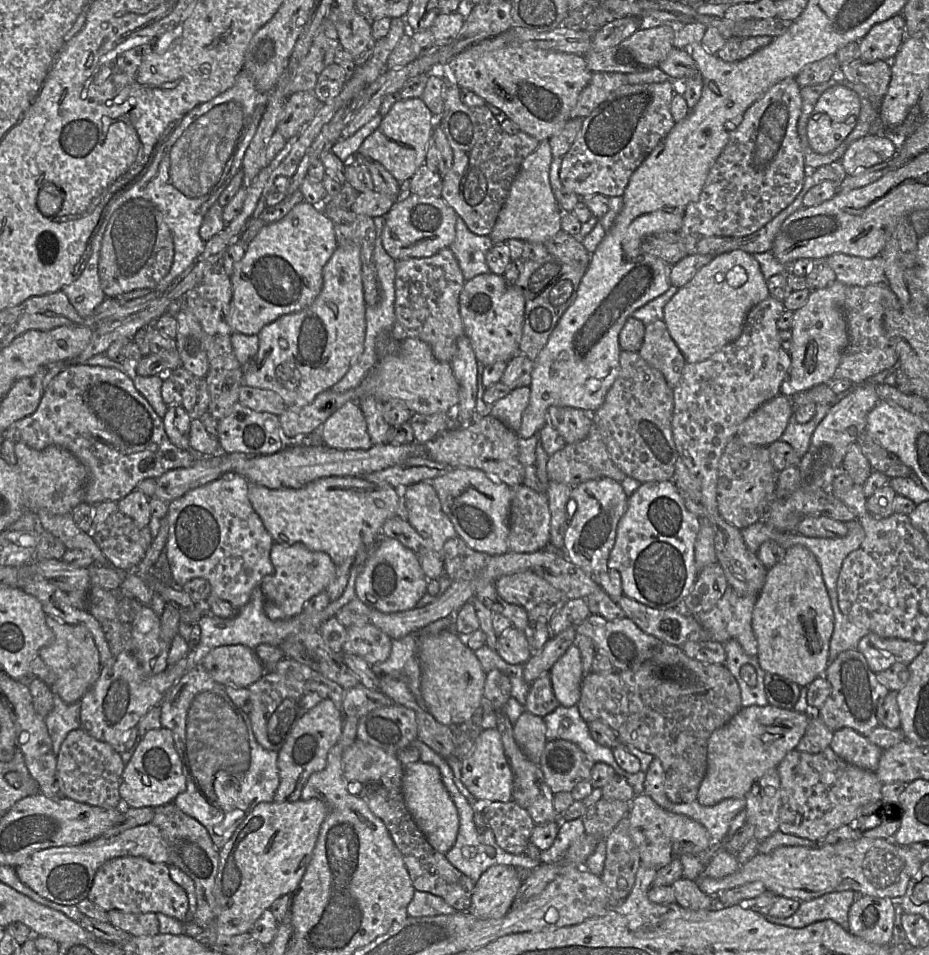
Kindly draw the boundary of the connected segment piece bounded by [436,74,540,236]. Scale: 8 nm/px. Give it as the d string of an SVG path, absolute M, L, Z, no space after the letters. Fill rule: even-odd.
M443 74L443 83L444 108L442 114L436 119L453 151L453 164L451 170L442 177L441 197L465 221L470 231L477 235L489 236L499 212L508 198L512 182L523 160L537 149L540 142L520 130L514 135L506 133L489 110L487 104L479 107L470 107L463 104L460 98L461 88L449 74Z

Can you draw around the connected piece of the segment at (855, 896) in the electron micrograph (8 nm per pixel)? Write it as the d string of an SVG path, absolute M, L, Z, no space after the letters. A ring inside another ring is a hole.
M851 890L829 892L811 900L801 901L798 910L790 917L768 918L772 923L791 928L804 928L814 922L830 919L849 931L850 907L862 896L861 893Z

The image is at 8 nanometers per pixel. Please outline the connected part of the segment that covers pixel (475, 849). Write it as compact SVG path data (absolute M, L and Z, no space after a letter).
M419 739L414 740L409 746L415 747L419 751L420 761L432 764L439 769L443 784L457 808L459 815L459 830L454 846L446 853L446 858L454 867L476 883L481 875L493 865L509 865L524 873L528 873L541 864L540 861L534 860L526 854L511 854L502 849L497 844L494 833L488 824L487 827L478 830L474 823L476 807L459 791L454 781L453 772L446 760Z

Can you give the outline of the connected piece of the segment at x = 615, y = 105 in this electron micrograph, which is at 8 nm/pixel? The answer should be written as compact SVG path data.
M675 80L649 84L626 84L583 118L583 125L568 152L562 157L559 177L563 187L579 197L601 194L606 197L622 196L633 172L676 125L671 102L678 85Z

